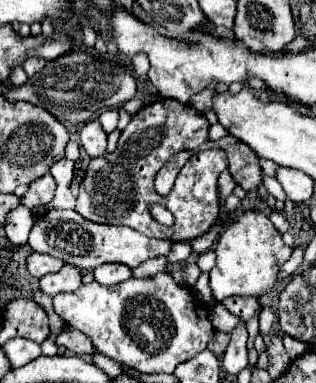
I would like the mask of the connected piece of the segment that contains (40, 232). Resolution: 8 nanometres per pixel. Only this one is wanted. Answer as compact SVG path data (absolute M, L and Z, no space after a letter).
M72 209L70 211L50 211L48 215L42 215L34 223L28 243L30 243L32 251L62 259L64 263L78 267L80 271L94 271L98 265L104 265L104 263L122 263L122 265L128 265L134 269L146 259L166 255L172 247L172 241L150 239L124 225L92 223L88 219L82 219Z

